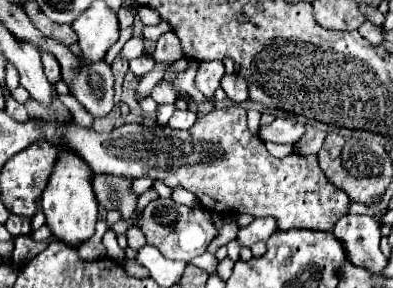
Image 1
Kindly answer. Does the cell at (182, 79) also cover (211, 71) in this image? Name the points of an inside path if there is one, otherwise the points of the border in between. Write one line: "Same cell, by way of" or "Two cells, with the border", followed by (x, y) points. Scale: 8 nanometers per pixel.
Two cells, with the border (200, 61), (195, 82), (196, 87), (204, 94), (206, 100)

